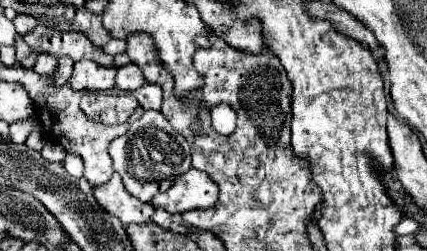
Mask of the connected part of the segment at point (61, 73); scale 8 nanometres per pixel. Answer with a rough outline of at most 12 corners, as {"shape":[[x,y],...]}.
{"shape":[[61,57],[57,83],[65,83],[73,71],[73,59]]}

